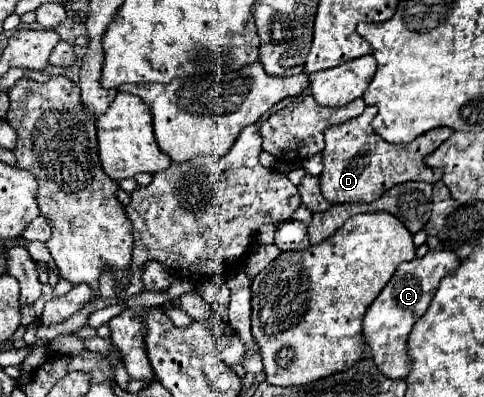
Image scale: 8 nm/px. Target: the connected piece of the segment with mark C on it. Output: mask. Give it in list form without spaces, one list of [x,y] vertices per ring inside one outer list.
[[[429,250],[423,258],[415,258],[411,262],[403,262],[375,302],[369,306],[363,322],[363,336],[367,342],[367,350],[373,354],[377,368],[387,378],[405,378],[411,370],[411,360],[407,354],[407,336],[413,324],[425,314],[431,304],[431,298],[443,276],[453,272],[461,264],[461,258],[449,250]]]

